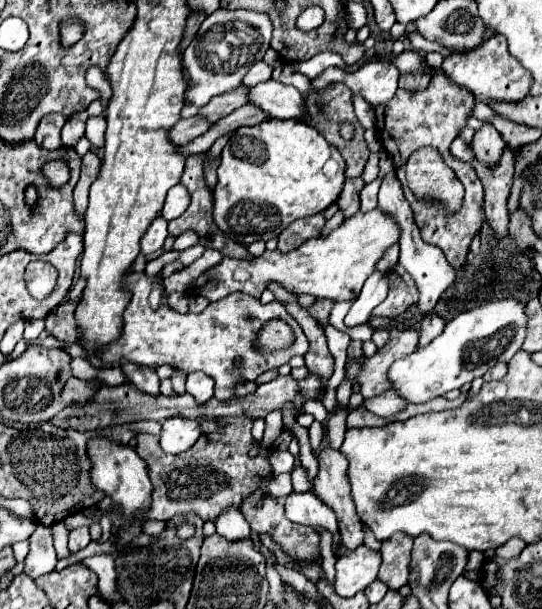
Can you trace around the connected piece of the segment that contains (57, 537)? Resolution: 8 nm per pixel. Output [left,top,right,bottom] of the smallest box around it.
[52,523,70,559]

